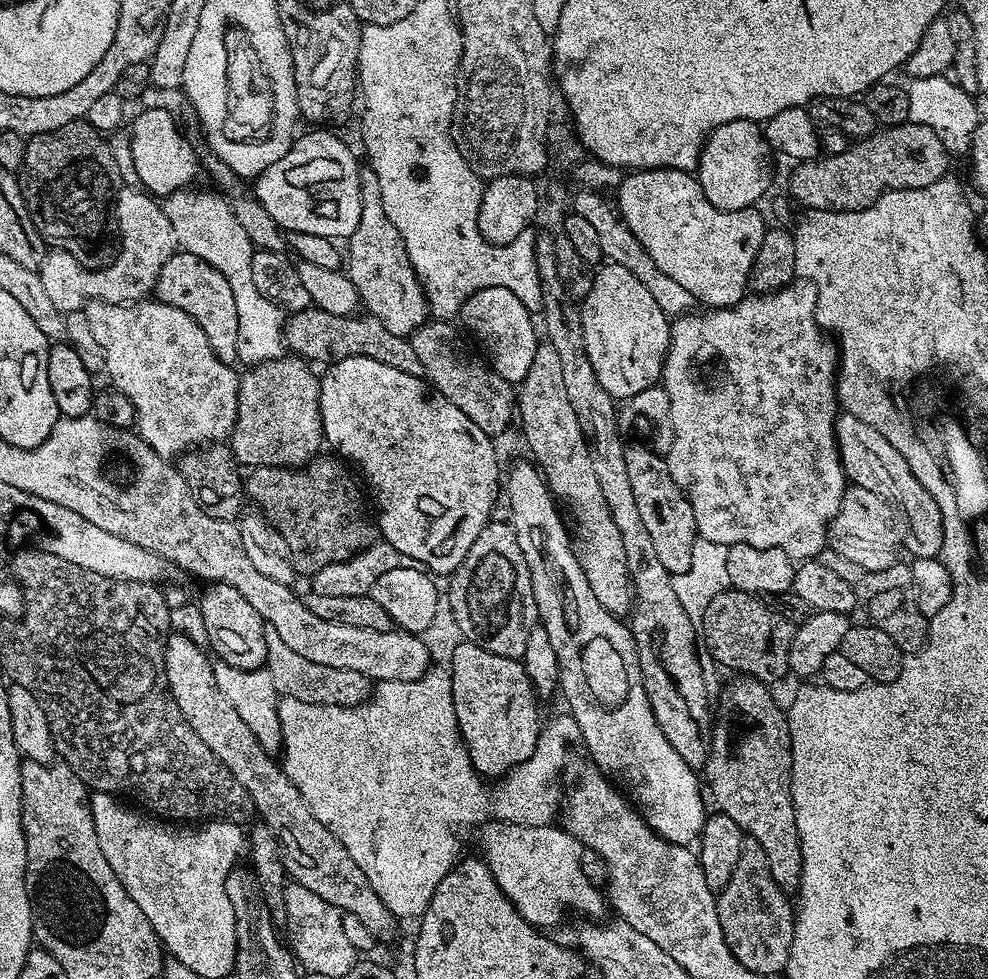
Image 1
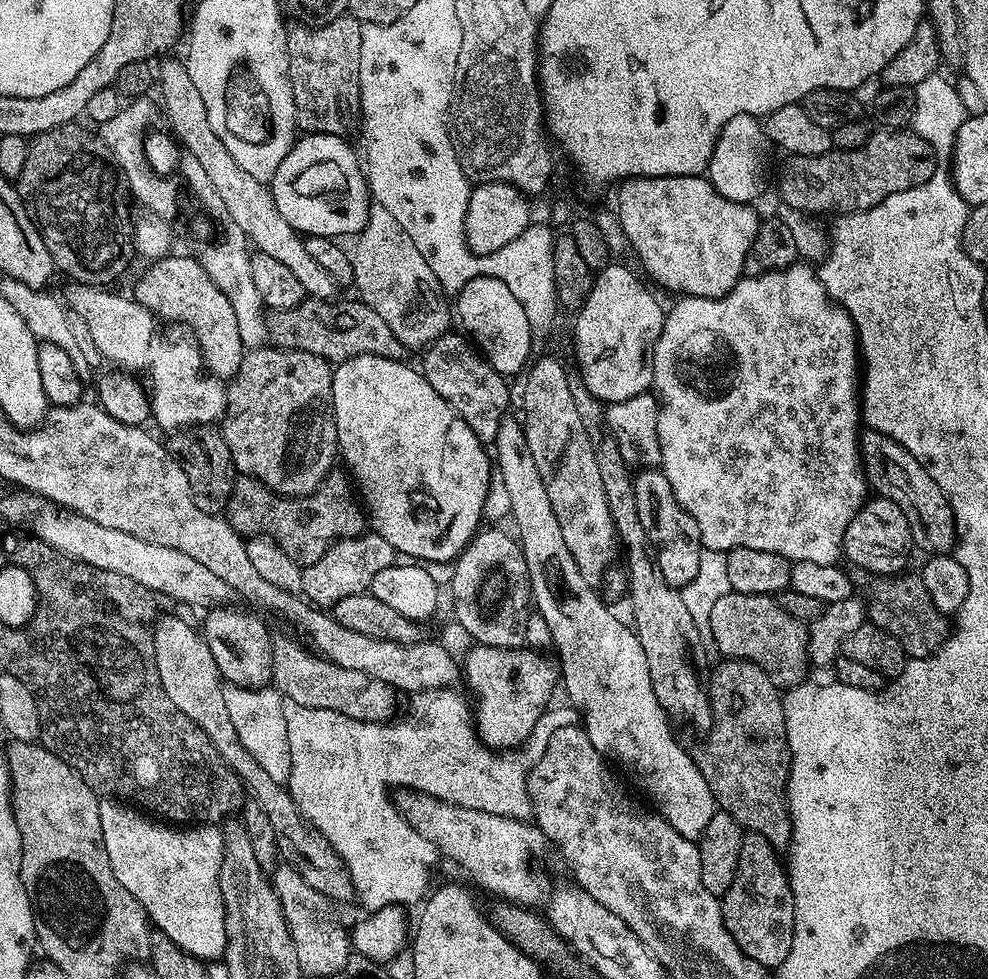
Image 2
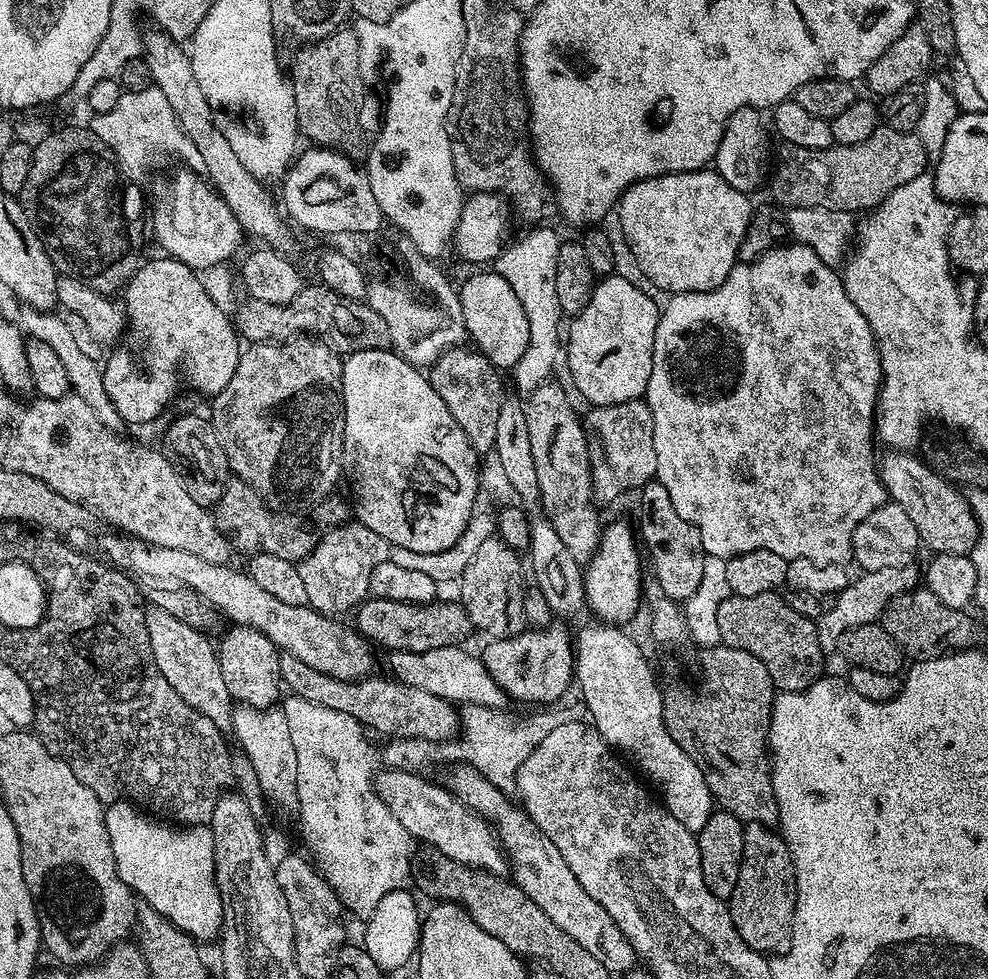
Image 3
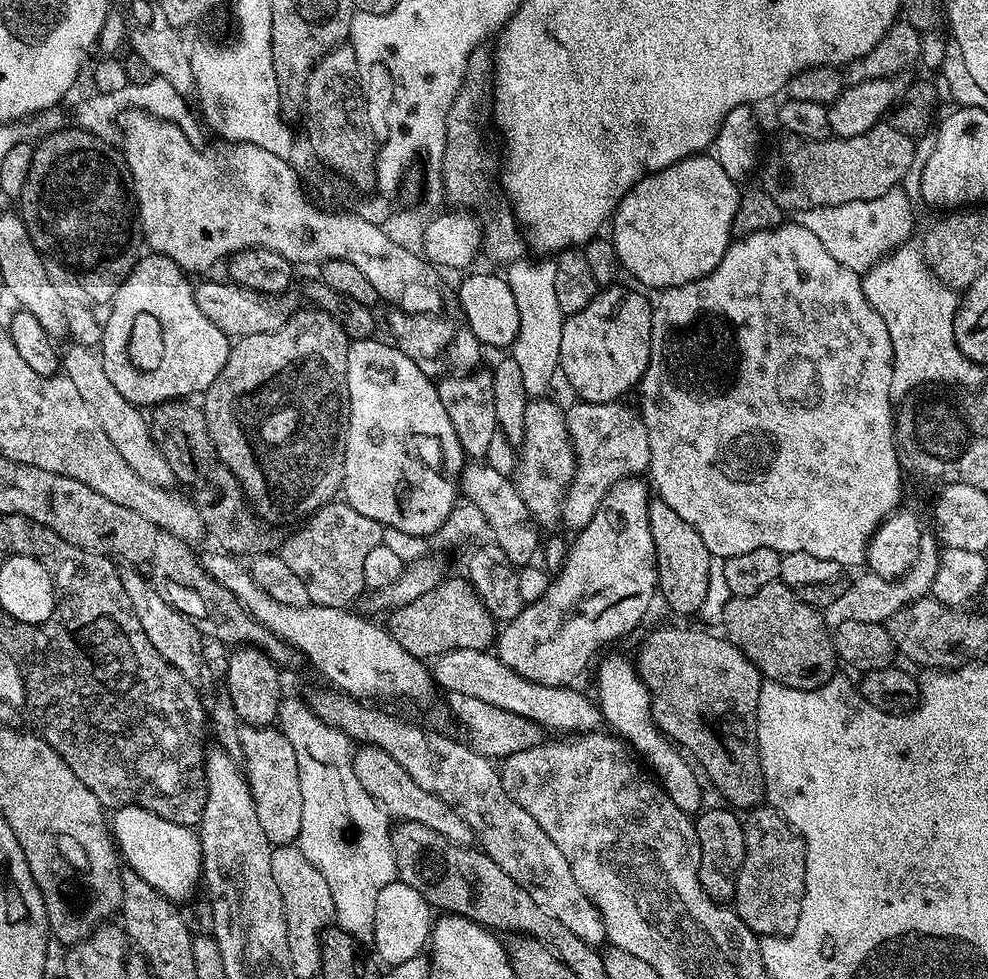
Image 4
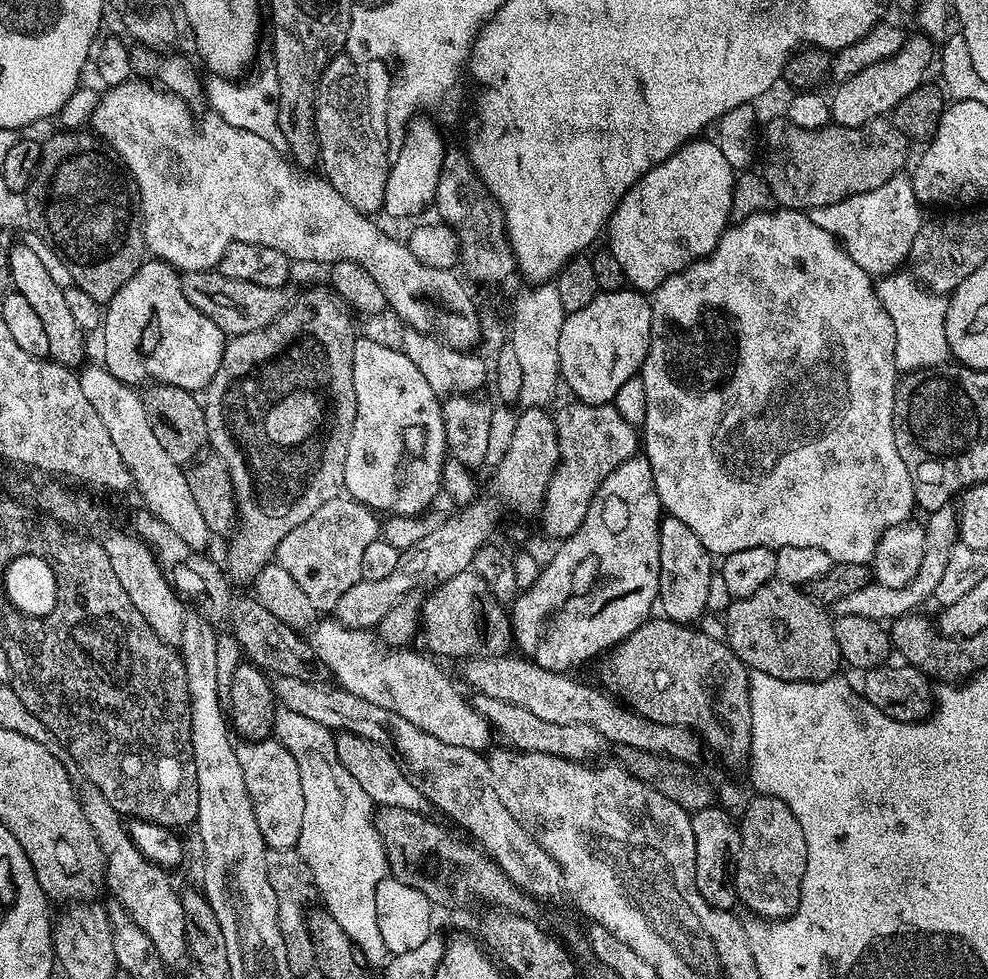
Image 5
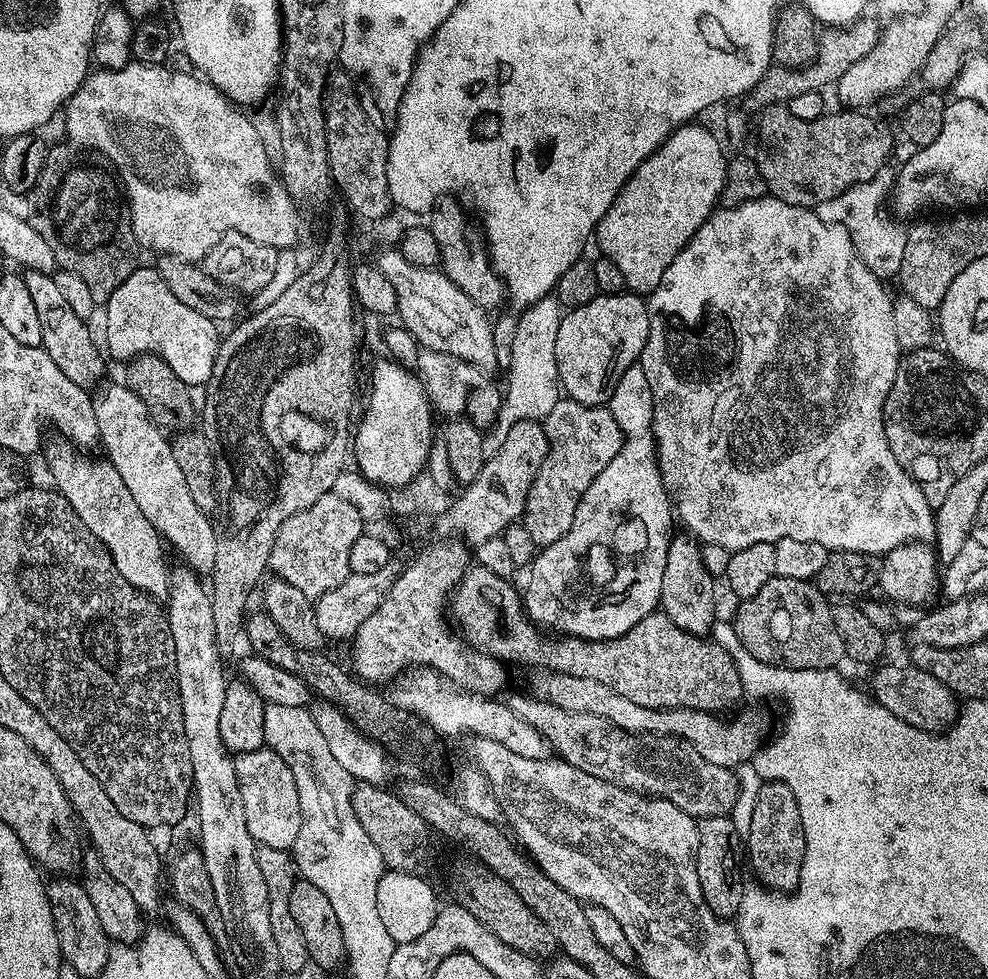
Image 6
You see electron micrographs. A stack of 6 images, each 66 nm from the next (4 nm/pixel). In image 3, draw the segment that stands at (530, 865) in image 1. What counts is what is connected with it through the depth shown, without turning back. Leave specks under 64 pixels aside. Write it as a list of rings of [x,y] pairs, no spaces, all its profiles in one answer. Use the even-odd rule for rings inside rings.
[[[385,767],[377,771],[374,777],[378,798],[384,803],[386,810],[390,810],[390,814],[394,814],[398,822],[402,822],[413,841],[437,848],[448,858],[468,864],[471,868],[485,868],[487,872],[497,874],[507,873],[508,857],[500,847],[492,825],[483,820],[478,813],[470,811],[443,783],[431,784],[420,775],[416,770]]]

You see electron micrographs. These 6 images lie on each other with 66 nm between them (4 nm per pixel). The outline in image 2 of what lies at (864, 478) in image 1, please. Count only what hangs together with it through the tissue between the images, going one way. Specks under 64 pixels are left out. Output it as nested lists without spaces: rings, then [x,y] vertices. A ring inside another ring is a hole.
[[[864,430],[859,433],[860,463],[864,466],[865,477],[873,489],[876,488],[885,500],[893,500],[902,510],[908,523],[911,543],[925,548],[928,554],[948,554],[956,543],[956,519],[948,501],[948,495],[937,482],[898,442],[881,432]]]

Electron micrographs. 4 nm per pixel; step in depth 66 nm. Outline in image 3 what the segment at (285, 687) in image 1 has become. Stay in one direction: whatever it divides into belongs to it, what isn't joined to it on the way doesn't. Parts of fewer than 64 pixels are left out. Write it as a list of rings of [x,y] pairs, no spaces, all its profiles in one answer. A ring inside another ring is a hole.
[[[283,653],[280,658],[281,683],[293,695],[306,698],[315,705],[349,714],[371,731],[374,729],[388,735],[388,738],[425,740],[431,744],[442,744],[459,735],[462,724],[460,714],[448,700],[416,686],[406,686],[393,677],[380,678],[376,675],[361,680],[338,679],[307,666],[306,662],[288,653]]]

